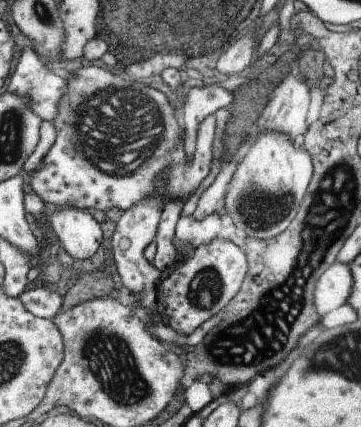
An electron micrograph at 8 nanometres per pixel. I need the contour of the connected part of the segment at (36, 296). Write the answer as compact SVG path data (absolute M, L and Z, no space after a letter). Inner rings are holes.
M51 287L30 289L22 292L18 298L32 315L39 318L52 320L58 312L62 311L62 292L51 291Z

